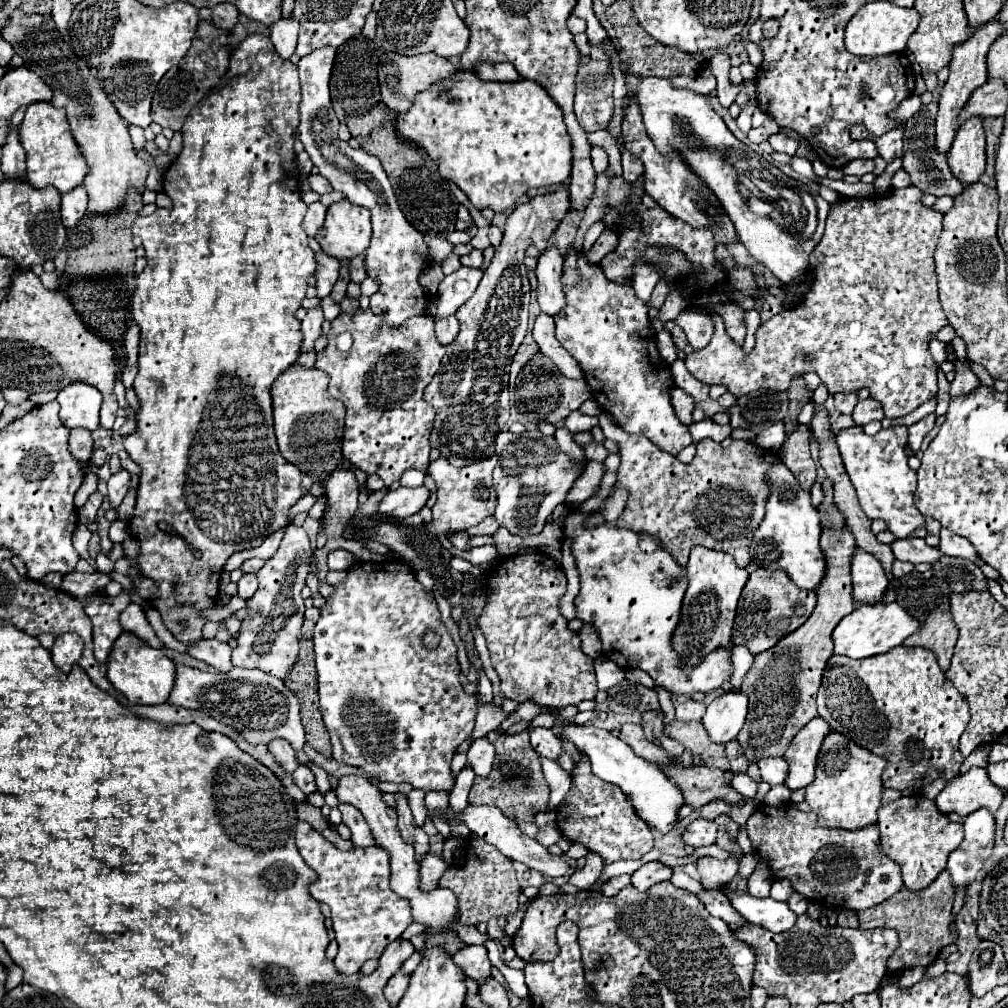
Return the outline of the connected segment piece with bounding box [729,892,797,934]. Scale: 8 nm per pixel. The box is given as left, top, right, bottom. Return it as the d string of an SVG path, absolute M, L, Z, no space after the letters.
M749 892L729 894L733 908L755 926L761 926L769 932L785 932L797 922L797 914L787 906L787 902L777 902L773 898L751 898Z

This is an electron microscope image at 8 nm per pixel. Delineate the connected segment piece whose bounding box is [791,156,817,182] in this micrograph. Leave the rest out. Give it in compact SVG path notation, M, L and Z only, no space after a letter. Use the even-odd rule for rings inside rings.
M795 156L793 162L791 162L791 166L793 166L795 172L799 172L801 176L805 176L807 180L817 182L817 174L815 174L815 170L813 170L813 166L811 166L811 162L809 162L807 158L799 158L799 156Z

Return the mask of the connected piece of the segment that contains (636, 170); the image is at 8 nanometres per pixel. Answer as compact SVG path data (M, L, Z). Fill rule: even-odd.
M625 150L623 152L623 178L627 182L635 182L641 174L643 174L643 164L639 162L639 158L635 158L633 154L627 154Z

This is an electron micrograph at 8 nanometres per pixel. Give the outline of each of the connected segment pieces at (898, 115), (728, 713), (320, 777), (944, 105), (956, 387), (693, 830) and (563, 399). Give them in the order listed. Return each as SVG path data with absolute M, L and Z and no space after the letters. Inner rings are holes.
M911 94L911 96L909 96L909 98L905 98L905 100L897 106L897 110L893 110L889 116L891 116L893 120L897 120L897 122L901 122L901 124L905 124L905 122L907 122L907 118L911 118L911 114L915 114L915 112L919 110L919 106L921 106L919 96Z
M727 692L715 698L703 716L703 726L713 742L731 742L745 724L747 696L741 692Z
M309 762L309 764L307 764L307 768L315 774L315 780L317 780L317 790L319 790L321 794L325 794L327 790L331 790L331 784L329 784L329 774L327 774L321 766L317 766L315 762Z
M993 20L993 22L985 22L977 28L973 28L971 36L957 44L953 48L953 58L951 58L951 64L949 64L949 78L943 86L943 92L941 92L941 100L939 100L939 114L937 114L937 146L943 154L947 154L947 150L951 148L951 142L955 138L955 132L957 132L957 116L959 116L959 110L965 106L967 102L967 96L971 96L971 92L975 88L979 88L983 82L987 82L987 52L991 48L991 44L1001 36L1003 32L1003 22L999 20Z
M955 360L955 380L951 382L951 398L957 398L957 396L967 396L971 394L971 390L975 390L975 386L981 386L979 378L969 370L969 362L967 360Z
M697 818L683 832L683 842L693 846L693 848L701 848L701 846L715 844L715 836L717 836L715 822L713 820L705 820L705 818Z
M541 352L535 354L519 372L517 376L517 388L515 388L515 406L517 410L535 426L539 424L555 424L561 426L565 418L575 412L587 398L591 398L591 392L587 390L587 382L583 380L569 380L563 374L559 374L557 366L543 356Z

